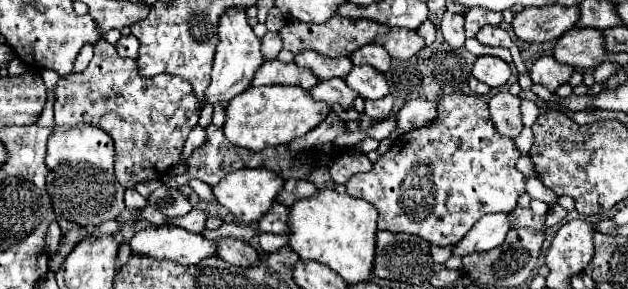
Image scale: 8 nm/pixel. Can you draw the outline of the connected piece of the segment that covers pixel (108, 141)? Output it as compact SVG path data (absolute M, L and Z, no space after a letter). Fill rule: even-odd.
M55 129L47 143L47 193L59 217L65 217L85 229L115 219L125 211L123 193L113 173L113 139L101 129Z

